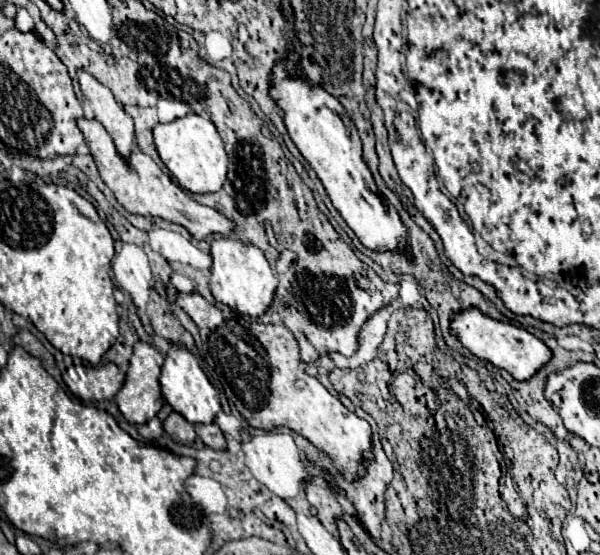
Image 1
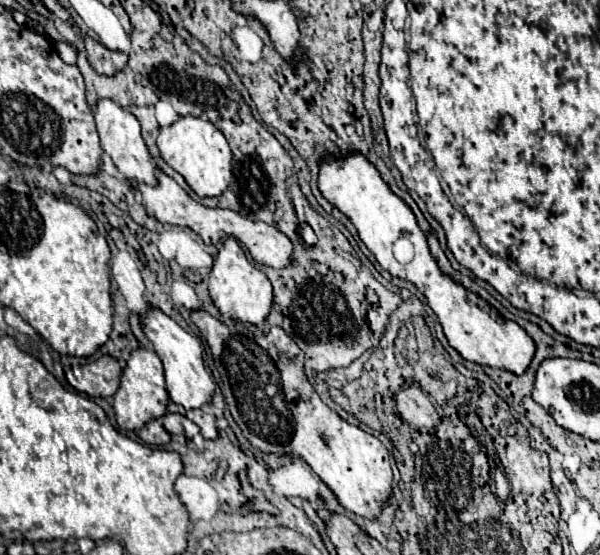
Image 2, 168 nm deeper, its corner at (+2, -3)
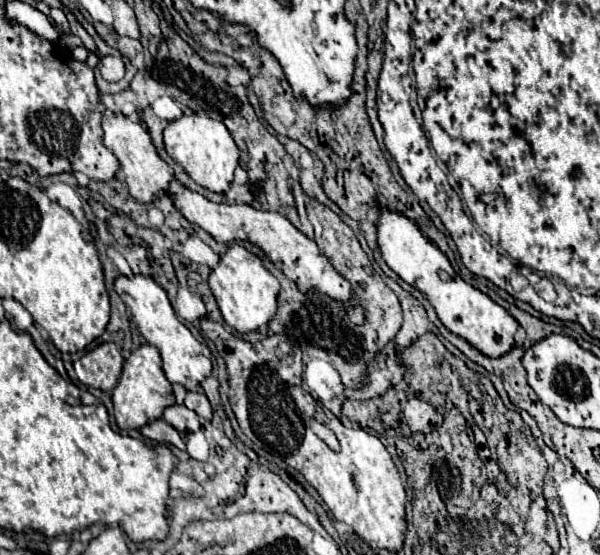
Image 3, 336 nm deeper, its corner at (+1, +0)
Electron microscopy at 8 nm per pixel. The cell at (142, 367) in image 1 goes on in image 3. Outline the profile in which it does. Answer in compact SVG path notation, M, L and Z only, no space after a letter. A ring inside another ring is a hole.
M143 344L131 352L131 356L123 364L121 378L111 394L113 406L115 406L115 420L121 430L131 430L131 428L141 428L147 422L153 422L163 416L163 410L167 406L175 404L173 388L171 382L165 378L163 368L161 368L161 356L155 346Z

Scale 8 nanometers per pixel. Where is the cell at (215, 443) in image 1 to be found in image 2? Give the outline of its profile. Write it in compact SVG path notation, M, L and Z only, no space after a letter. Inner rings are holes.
M194 409L194 411L188 411L186 417L200 427L200 433L202 433L204 439L214 439L214 437L218 437L216 417L214 417L212 413L206 413L206 411L202 411L202 409Z

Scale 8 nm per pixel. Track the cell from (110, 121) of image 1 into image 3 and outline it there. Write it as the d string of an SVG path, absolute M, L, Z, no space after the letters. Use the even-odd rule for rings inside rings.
M105 116L103 118L103 140L105 146L117 156L121 170L125 174L125 182L129 188L129 194L139 202L139 204L147 204L147 202L155 202L159 196L169 192L169 184L173 180L173 168L157 154L155 146L151 144L151 136L149 132L139 124L133 122L127 116Z

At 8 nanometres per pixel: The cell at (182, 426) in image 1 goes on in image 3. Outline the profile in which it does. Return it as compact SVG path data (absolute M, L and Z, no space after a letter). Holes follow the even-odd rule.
M179 404L169 406L169 408L163 412L163 420L169 422L171 426L175 426L181 434L183 434L183 432L189 434L189 432L195 432L195 430L201 428L199 416L193 414L191 410L187 410L187 406L179 406Z

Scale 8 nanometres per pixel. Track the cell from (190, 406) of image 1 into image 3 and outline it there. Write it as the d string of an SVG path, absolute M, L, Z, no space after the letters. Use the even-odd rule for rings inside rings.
M145 274L117 276L113 282L113 288L125 302L127 310L131 312L131 322L137 326L141 336L159 350L163 372L171 384L179 382L187 390L193 390L211 374L211 360L203 354L203 346L189 332L189 328L185 328L179 322L169 302L167 292L151 276L145 276Z

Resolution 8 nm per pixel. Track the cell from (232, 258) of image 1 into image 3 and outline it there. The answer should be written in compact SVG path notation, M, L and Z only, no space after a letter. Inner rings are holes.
M241 244L229 246L221 256L219 266L209 276L209 288L217 300L217 306L225 322L237 332L255 332L261 326L267 326L277 312L277 294L281 290L275 276L263 266L261 258L249 252Z

